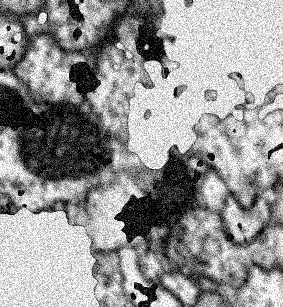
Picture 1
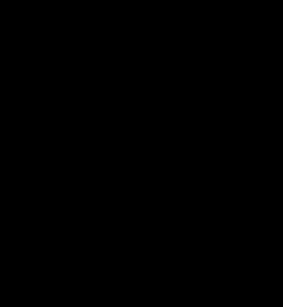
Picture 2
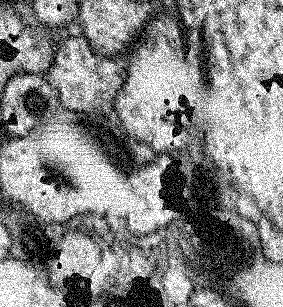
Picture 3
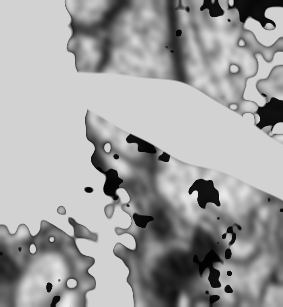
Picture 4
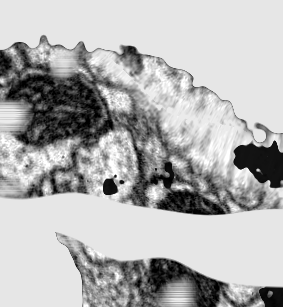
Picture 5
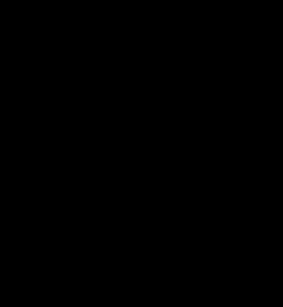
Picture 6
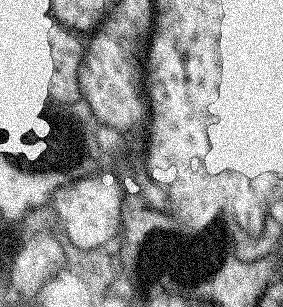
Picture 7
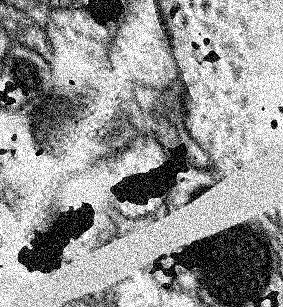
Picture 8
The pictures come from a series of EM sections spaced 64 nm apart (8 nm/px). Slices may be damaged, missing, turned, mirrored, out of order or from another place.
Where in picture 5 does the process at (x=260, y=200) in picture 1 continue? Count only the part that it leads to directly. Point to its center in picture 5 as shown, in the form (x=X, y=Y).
(x=236, y=291)

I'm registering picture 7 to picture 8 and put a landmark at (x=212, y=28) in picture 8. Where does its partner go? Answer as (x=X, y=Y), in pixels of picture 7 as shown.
(x=191, y=101)

